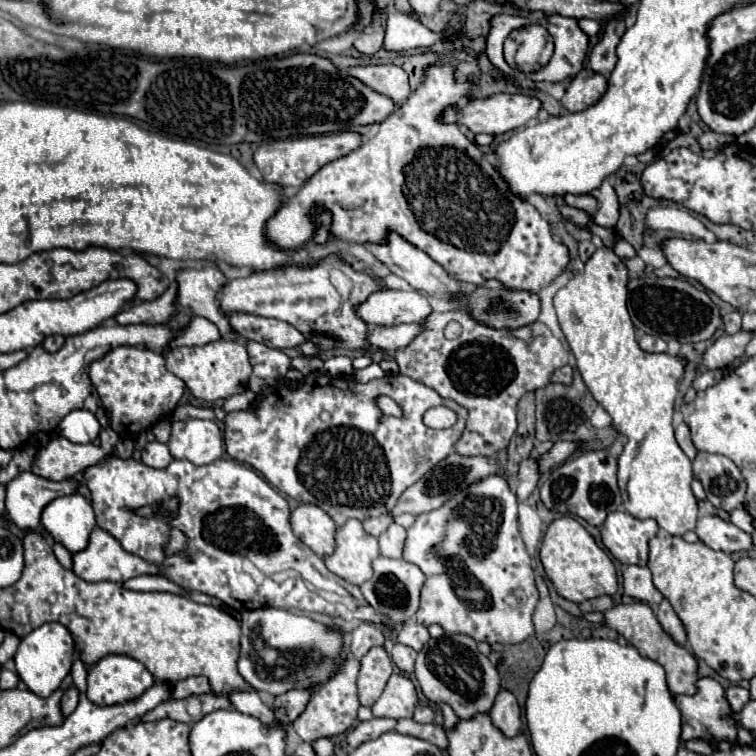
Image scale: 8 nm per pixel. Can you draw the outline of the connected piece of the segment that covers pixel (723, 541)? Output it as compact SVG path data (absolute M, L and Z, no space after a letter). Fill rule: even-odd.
M706 515L706 517L698 519L696 535L702 543L706 543L708 547L712 547L716 551L734 553L734 551L752 549L752 539L748 533L744 533L736 525L726 523L714 515Z

